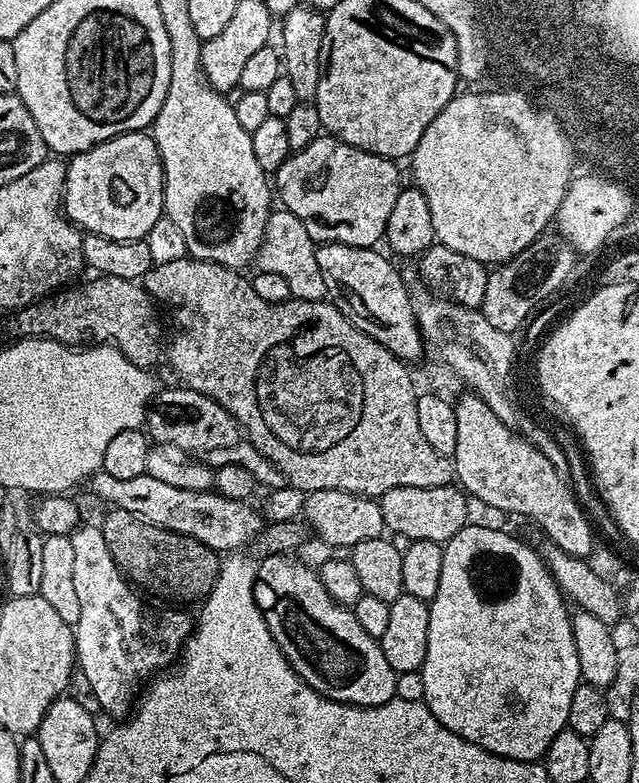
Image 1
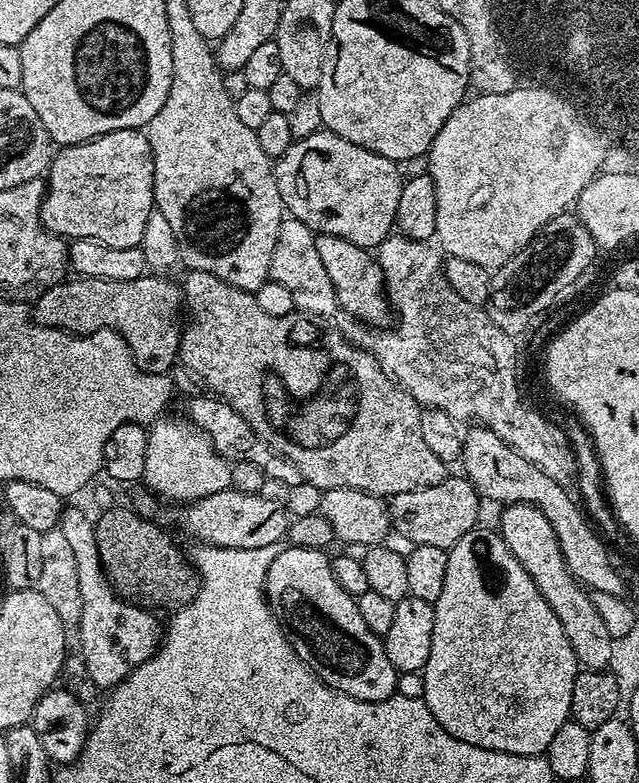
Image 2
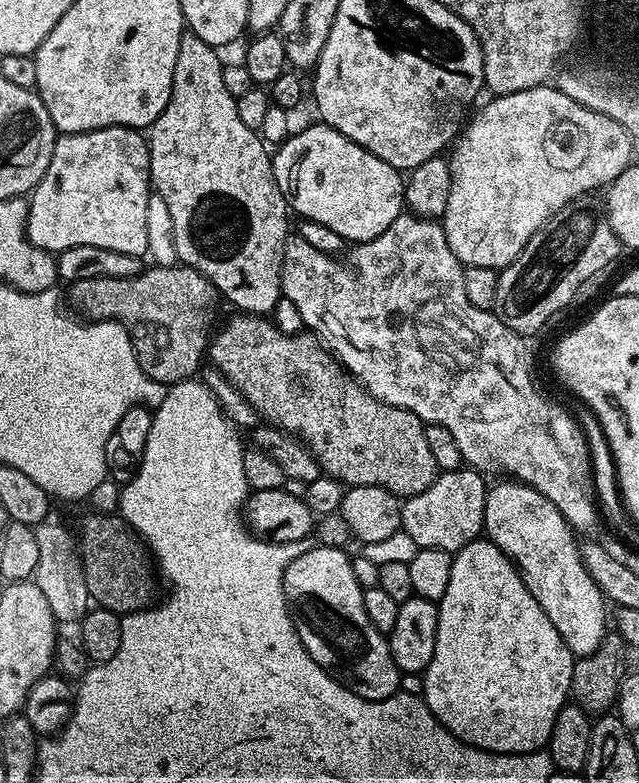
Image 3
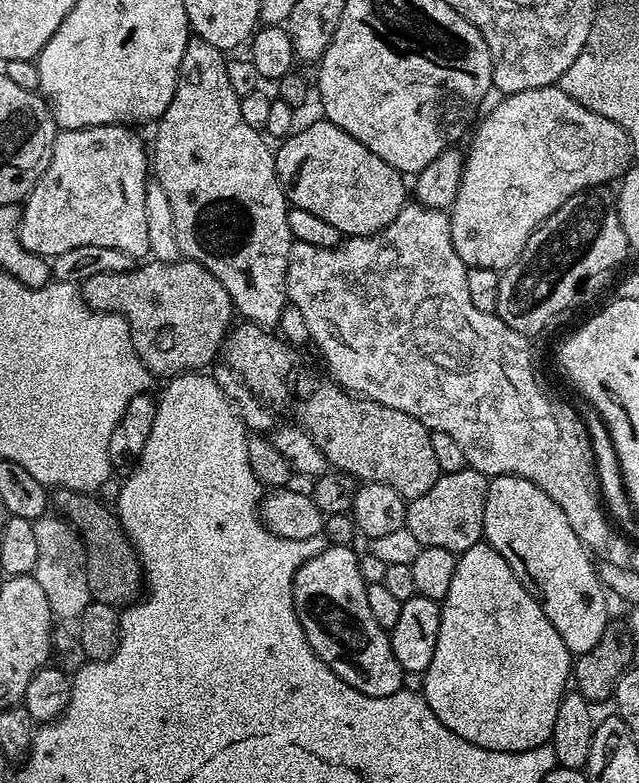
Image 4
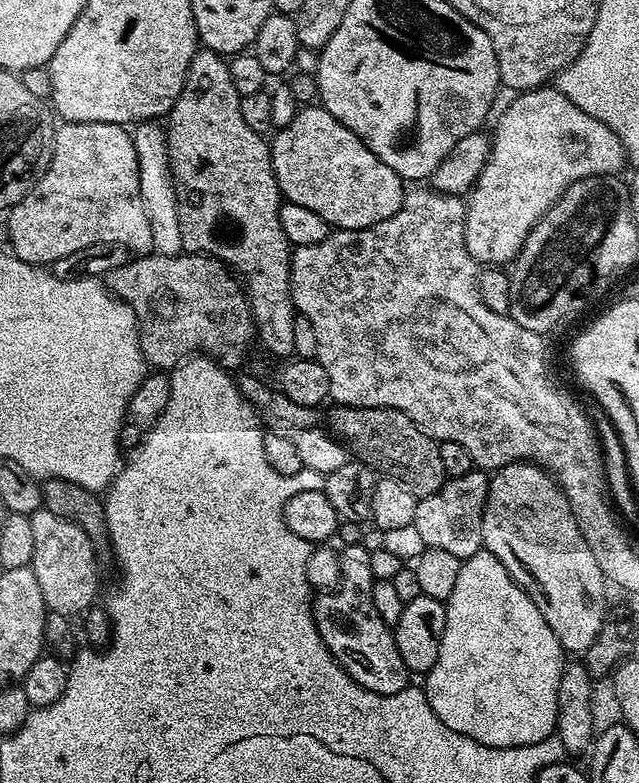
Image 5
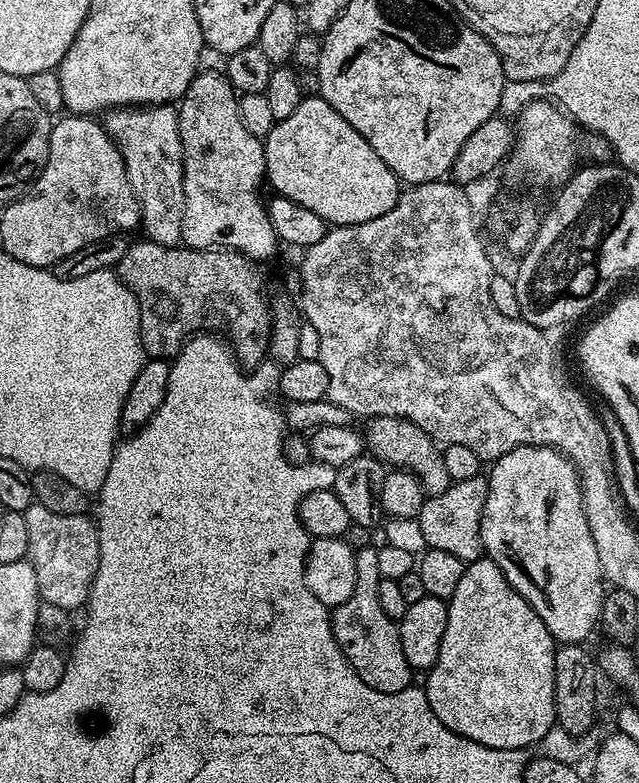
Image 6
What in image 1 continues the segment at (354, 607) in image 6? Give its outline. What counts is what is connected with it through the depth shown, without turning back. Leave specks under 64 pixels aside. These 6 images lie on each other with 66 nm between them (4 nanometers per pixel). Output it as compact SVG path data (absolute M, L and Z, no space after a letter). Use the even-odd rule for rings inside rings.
M288 554L265 555L256 564L254 602L274 634L286 662L318 694L339 704L382 706L397 695L397 672L386 662L380 641L370 638L351 607L334 602L322 586L319 571Z

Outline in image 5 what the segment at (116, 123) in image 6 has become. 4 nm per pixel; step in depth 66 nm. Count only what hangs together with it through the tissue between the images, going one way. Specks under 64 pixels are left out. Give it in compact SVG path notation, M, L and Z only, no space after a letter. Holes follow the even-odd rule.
M141 122L131 129L130 135L138 158L142 206L146 210L146 218L150 218L152 252L158 256L179 256L184 252L182 226L178 226L176 183L172 180L172 168L168 164L167 131L159 123Z

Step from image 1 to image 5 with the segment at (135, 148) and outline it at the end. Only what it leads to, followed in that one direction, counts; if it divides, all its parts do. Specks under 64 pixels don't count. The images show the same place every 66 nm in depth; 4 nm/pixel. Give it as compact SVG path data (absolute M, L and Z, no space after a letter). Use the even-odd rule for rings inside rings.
M102 122L61 123L52 134L52 157L47 170L7 216L10 251L27 264L50 266L58 258L66 258L66 254L74 254L74 250L83 250L98 242L118 242L118 246L126 246L132 254L151 253L150 218L146 218L142 206L138 158L129 129Z

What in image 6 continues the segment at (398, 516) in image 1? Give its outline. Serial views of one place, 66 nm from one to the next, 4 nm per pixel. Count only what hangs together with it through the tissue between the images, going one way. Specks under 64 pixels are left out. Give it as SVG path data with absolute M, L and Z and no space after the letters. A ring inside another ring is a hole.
M483 475L466 478L466 482L452 483L442 494L425 499L418 517L420 532L424 535L424 544L430 548L447 550L454 558L471 562L481 559L484 543L480 537L482 510L486 506L488 481Z

